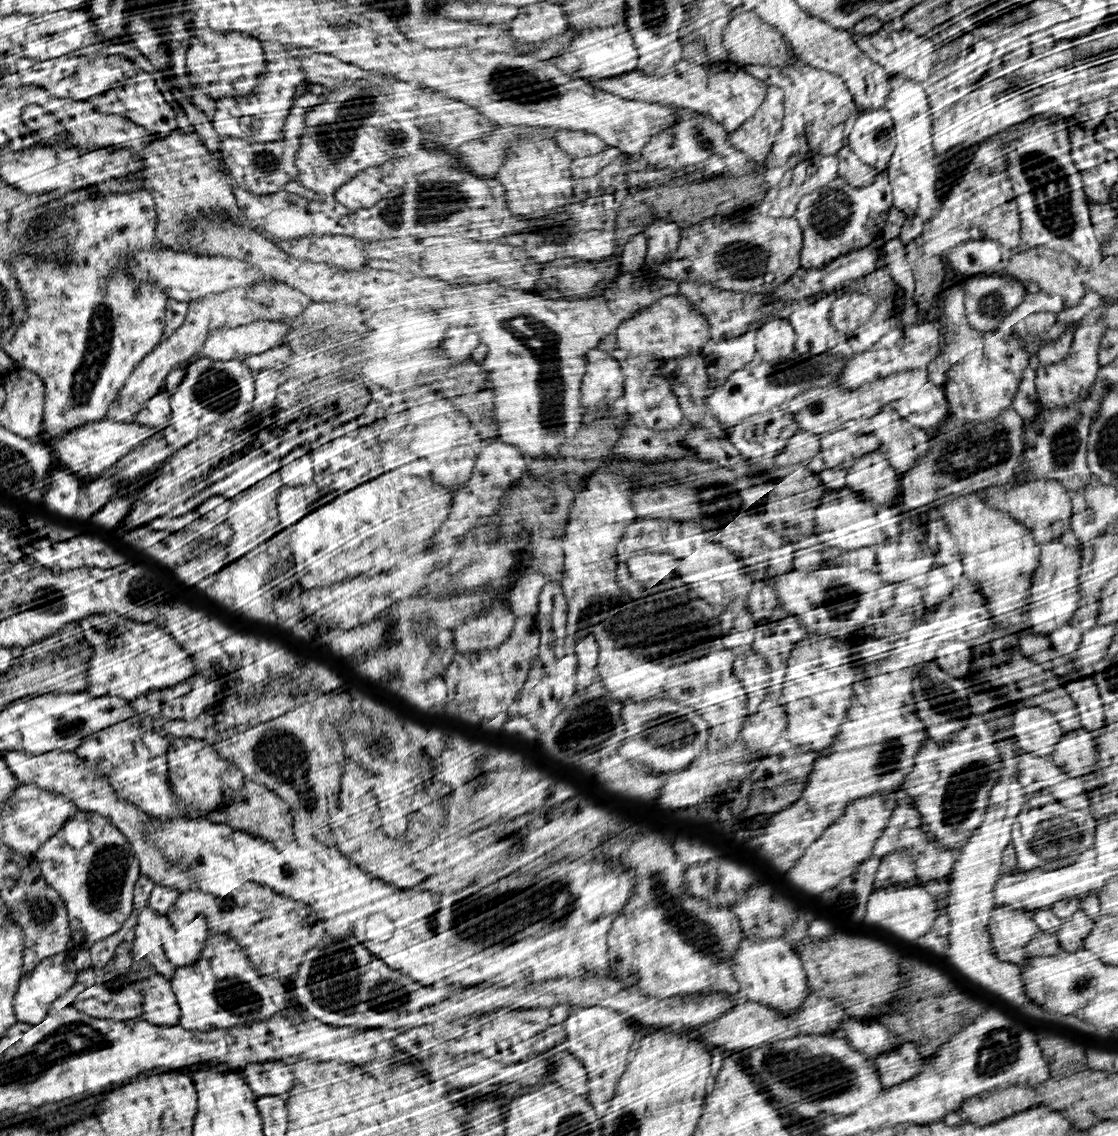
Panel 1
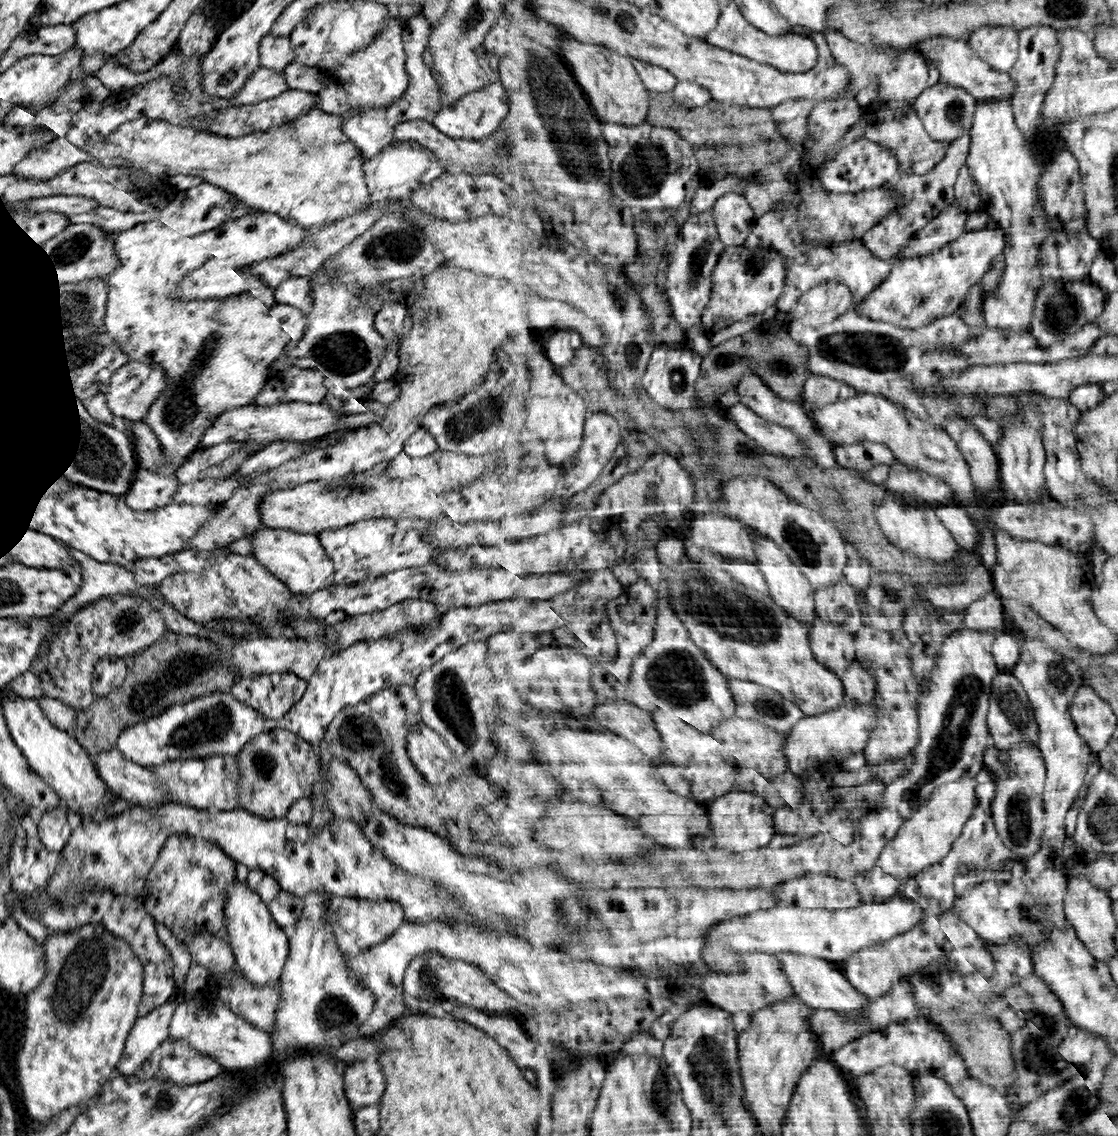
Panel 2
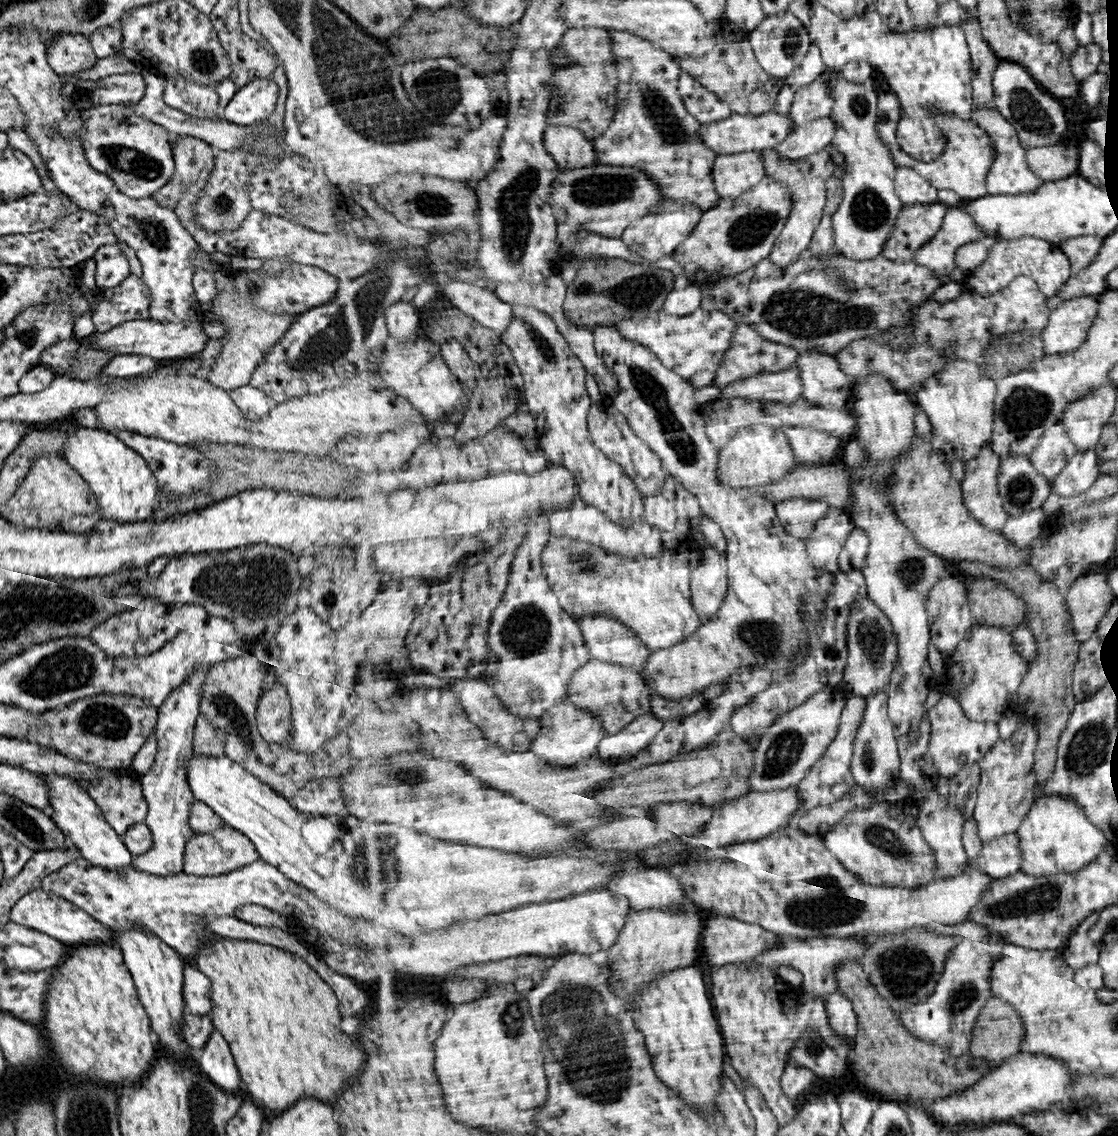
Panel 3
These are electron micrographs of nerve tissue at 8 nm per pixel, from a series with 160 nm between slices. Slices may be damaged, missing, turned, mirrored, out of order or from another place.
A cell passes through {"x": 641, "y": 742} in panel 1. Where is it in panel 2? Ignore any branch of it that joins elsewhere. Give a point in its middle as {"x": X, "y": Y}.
{"x": 755, "y": 701}

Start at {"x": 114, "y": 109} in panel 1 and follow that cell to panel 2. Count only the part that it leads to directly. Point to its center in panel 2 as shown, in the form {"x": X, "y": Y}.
{"x": 260, "y": 87}

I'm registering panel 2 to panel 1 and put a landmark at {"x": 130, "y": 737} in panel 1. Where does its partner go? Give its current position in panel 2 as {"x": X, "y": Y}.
{"x": 234, "y": 741}

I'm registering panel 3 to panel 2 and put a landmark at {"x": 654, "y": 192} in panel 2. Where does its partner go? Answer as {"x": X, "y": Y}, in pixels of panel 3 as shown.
{"x": 452, "y": 127}

